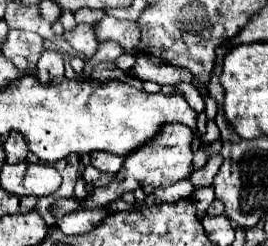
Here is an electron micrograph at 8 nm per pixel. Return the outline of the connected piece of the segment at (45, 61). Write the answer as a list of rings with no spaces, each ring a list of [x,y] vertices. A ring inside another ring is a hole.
[[[44,51],[38,61],[38,73],[36,77],[42,79],[42,83],[52,81],[50,77],[64,75],[64,55],[58,51]]]

